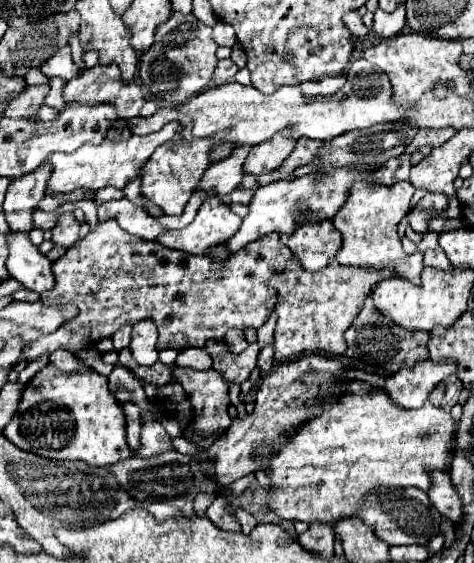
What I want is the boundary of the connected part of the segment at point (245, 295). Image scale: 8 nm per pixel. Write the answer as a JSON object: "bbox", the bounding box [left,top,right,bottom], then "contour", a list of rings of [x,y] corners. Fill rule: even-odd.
{"bbox":[22,219,294,361],"contour":[[[114,219],[98,225],[94,231],[90,231],[84,239],[76,241],[58,261],[52,263],[52,273],[56,277],[56,285],[50,291],[44,291],[40,295],[40,301],[44,305],[76,305],[78,315],[66,321],[62,327],[58,327],[54,333],[42,335],[36,341],[30,341],[24,345],[22,353],[28,361],[40,357],[42,353],[52,353],[56,349],[66,351],[78,351],[96,347],[96,343],[104,337],[112,337],[114,331],[122,325],[134,325],[140,319],[152,319],[158,327],[158,349],[186,349],[186,347],[204,347],[206,341],[216,339],[224,341],[224,335],[228,329],[258,329],[268,319],[270,311],[276,305],[278,291],[268,285],[272,275],[284,271],[288,267],[288,261],[294,259],[294,253],[280,241],[278,233],[264,235],[262,239],[256,239],[250,243],[250,247],[244,247],[238,251],[238,255],[222,255],[222,245],[214,247],[214,251],[208,251],[206,255],[186,255],[182,251],[166,249],[156,241],[144,241],[140,237],[134,237],[118,227]]]}

